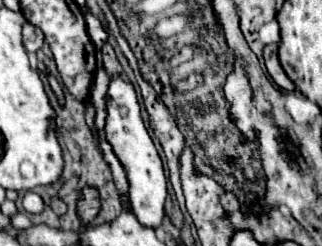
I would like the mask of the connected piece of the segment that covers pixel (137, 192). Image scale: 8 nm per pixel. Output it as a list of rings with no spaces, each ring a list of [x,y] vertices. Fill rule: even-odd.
[[[114,76],[110,86],[108,86],[108,120],[106,120],[106,140],[112,144],[116,156],[120,158],[128,182],[130,182],[130,204],[134,210],[134,216],[138,218],[138,222],[142,222],[142,226],[150,226],[152,230],[162,226],[164,220],[164,198],[166,198],[166,178],[164,178],[164,170],[162,170],[162,160],[154,148],[154,142],[140,118],[140,106],[136,100],[136,92],[132,88],[132,84],[124,78],[124,76]]]

